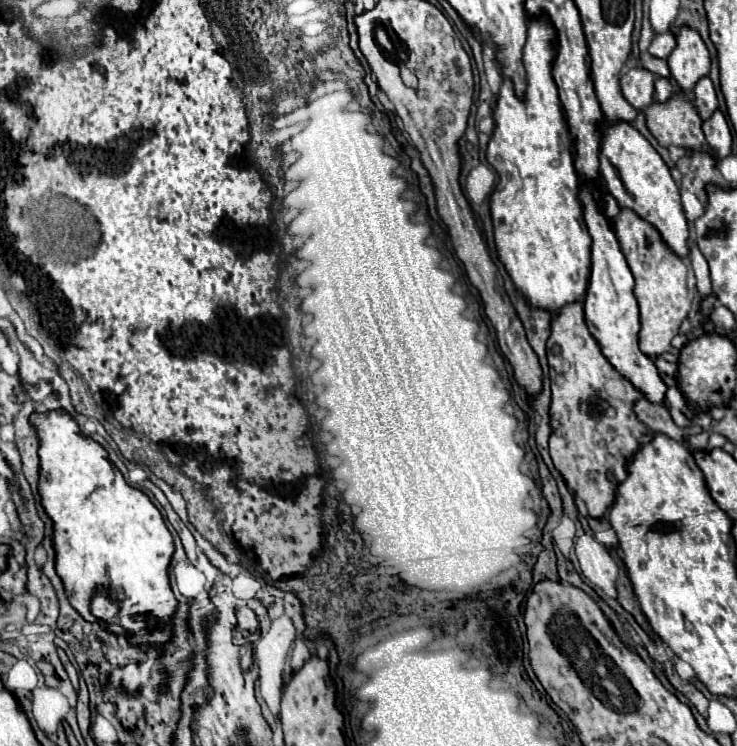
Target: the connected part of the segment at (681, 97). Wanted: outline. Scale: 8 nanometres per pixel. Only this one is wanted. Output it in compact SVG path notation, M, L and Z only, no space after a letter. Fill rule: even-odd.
M680 91L674 93L668 101L658 103L654 101L652 105L648 105L644 109L646 115L646 125L650 129L650 133L654 135L654 139L662 145L662 147L682 147L688 151L698 151L698 153L708 153L708 145L706 145L706 137L702 133L702 117L696 113L694 107L694 97L690 97L690 93Z

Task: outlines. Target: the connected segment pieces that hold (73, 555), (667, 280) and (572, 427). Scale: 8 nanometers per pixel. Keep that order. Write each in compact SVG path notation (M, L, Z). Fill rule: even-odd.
M30 417L32 427L38 433L40 439L40 481L38 491L42 499L42 507L48 513L48 517L54 523L54 551L56 551L56 573L60 575L68 599L72 607L86 619L94 621L94 615L90 613L90 597L96 589L108 591L116 601L120 601L120 613L118 617L124 619L112 619L108 629L126 635L132 645L138 647L158 647L168 641L173 635L173 624L168 624L178 601L174 599L168 583L168 563L174 553L174 543L168 527L164 525L164 519L160 511L154 507L154 503L148 499L146 493L130 487L122 473L108 461L108 453L100 443L94 439L88 439L80 433L78 423L74 417ZM148 617L153 617L159 627L151 628Z
M622 209L616 217L614 233L620 241L622 253L628 261L628 267L636 279L634 295L640 305L640 349L648 357L658 357L666 351L670 351L670 341L674 335L678 335L680 323L686 319L690 307L688 299L688 287L686 287L686 275L688 267L686 263L676 257L660 239L660 233L644 219L640 219L634 211Z
M580 301L564 305L552 317L550 329L552 333L546 343L552 381L550 455L568 487L584 499L588 513L592 517L602 517L614 501L616 485L626 477L624 463L628 463L638 449L638 439L646 435L646 425L632 421L634 413L630 411L640 391L636 391L602 355L584 323L584 307Z

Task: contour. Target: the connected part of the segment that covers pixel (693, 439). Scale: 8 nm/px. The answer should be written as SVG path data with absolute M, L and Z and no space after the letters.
M702 431L702 433L698 433L698 435L690 435L690 437L688 437L688 449L690 449L690 451L706 449L706 445L708 445L708 437L710 437L708 431Z

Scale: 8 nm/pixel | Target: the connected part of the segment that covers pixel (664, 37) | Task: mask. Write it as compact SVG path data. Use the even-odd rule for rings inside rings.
M672 31L668 33L658 33L650 45L650 53L654 57L660 57L660 59L666 59L670 55L670 51L676 47L676 37Z

